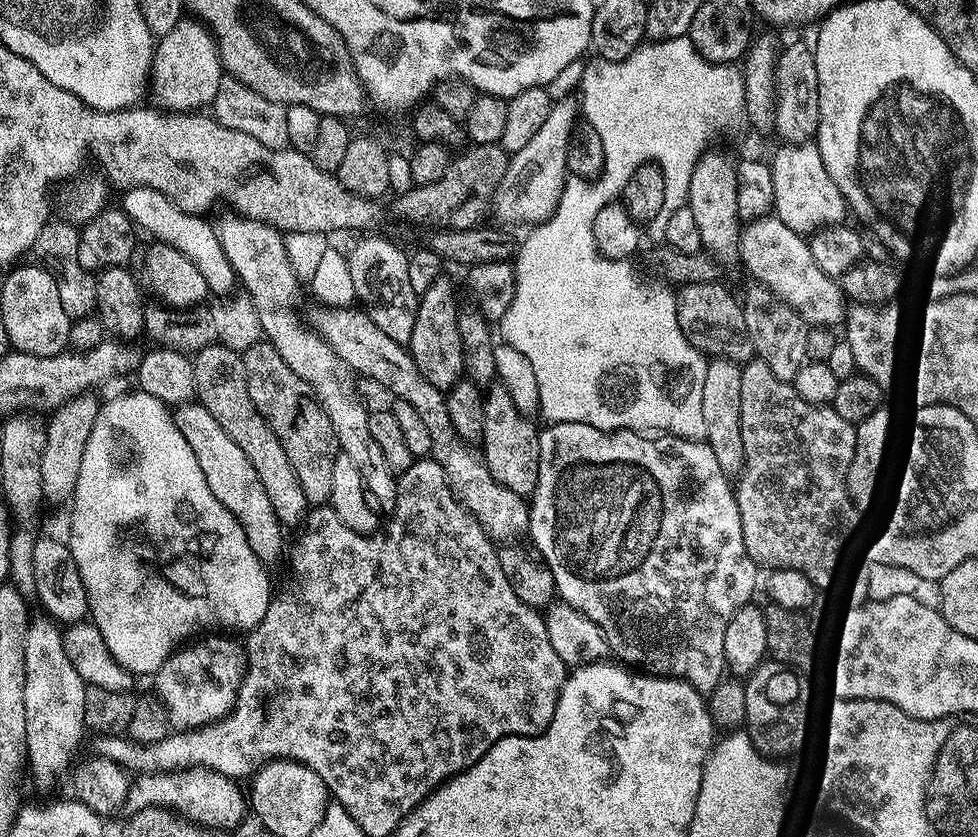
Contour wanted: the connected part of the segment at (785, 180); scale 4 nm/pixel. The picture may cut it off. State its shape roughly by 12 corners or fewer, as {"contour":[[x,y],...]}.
{"contour":[[815,143],[770,159],[774,214],[811,234],[845,223],[846,205]]}

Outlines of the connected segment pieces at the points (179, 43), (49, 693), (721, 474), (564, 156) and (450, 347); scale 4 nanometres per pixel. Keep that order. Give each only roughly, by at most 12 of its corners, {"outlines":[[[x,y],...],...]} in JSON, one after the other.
{"outlines":[[[181,18],[152,53],[169,113],[211,105],[222,75],[207,27]],[[55,619],[24,642],[27,767],[48,792],[90,697]],[[540,432],[528,536],[621,665],[701,694],[758,592],[704,440]],[[577,101],[511,153],[490,212],[535,226],[566,192]],[[446,276],[419,293],[406,345],[422,378],[464,376],[461,309]]]}

